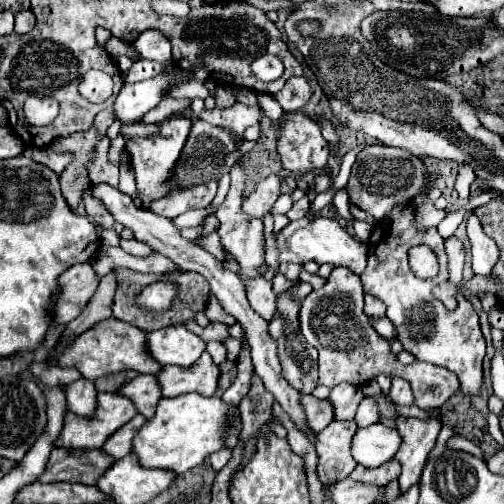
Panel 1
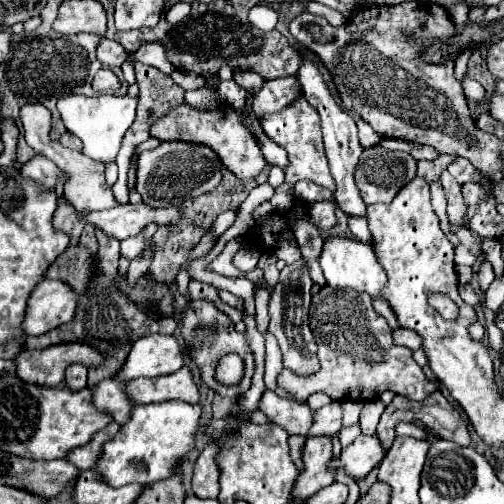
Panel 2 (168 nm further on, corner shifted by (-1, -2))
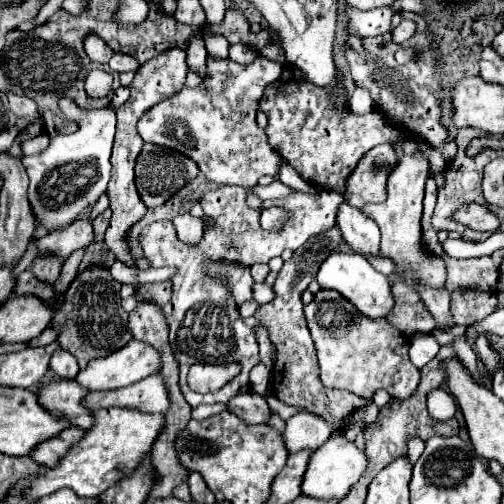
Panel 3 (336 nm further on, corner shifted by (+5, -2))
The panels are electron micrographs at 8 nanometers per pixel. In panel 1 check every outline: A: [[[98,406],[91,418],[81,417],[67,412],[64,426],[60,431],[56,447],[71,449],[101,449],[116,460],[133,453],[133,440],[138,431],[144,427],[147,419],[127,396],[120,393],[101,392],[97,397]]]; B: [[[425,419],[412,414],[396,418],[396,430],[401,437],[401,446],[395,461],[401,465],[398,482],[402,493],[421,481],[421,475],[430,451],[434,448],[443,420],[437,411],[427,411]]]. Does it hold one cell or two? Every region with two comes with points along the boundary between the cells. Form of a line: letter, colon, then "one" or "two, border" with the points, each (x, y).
A: two, border (139, 413), (122, 425), (101, 448)
B: one

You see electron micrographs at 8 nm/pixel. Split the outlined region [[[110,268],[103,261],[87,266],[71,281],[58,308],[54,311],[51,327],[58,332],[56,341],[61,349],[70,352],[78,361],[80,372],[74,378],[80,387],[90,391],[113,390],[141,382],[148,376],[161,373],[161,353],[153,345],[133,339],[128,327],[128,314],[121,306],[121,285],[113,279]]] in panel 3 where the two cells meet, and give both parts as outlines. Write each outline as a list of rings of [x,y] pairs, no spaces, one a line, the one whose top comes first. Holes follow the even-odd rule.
[[[101,261],[87,266],[83,272],[79,272],[78,276],[75,276],[75,279],[71,281],[71,285],[67,287],[63,301],[60,302],[60,305],[54,311],[51,327],[58,332],[56,341],[61,346],[61,349],[75,356],[80,370],[88,367],[88,364],[95,359],[113,355],[113,352],[124,348],[133,339],[128,327],[128,314],[121,306],[122,299],[119,291],[122,284],[117,282],[117,279],[113,279],[109,269],[107,264]]]
[[[132,339],[124,348],[113,352],[113,355],[93,360],[92,363],[88,364],[88,367],[77,373],[74,381],[77,381],[80,387],[90,391],[113,390],[133,385],[148,378],[148,376],[160,373],[161,353],[159,353],[159,350],[151,344],[147,344],[147,342]]]

